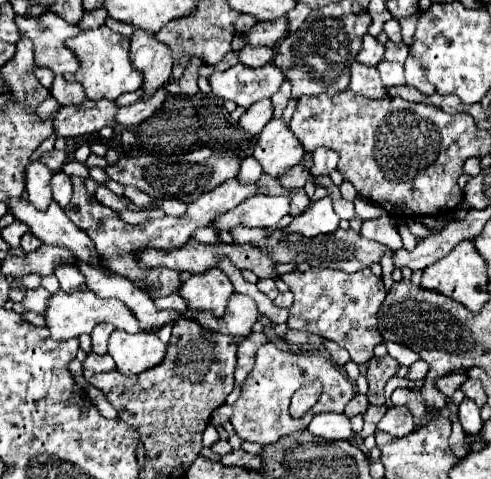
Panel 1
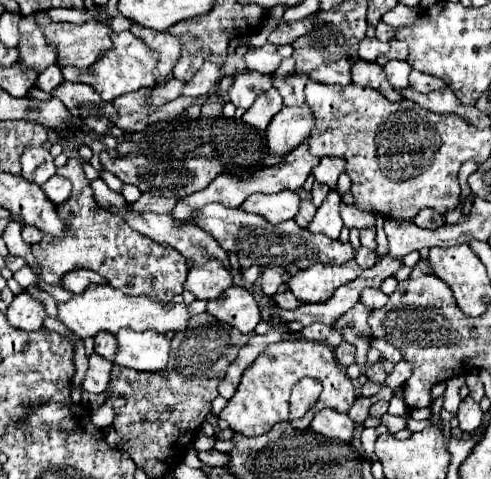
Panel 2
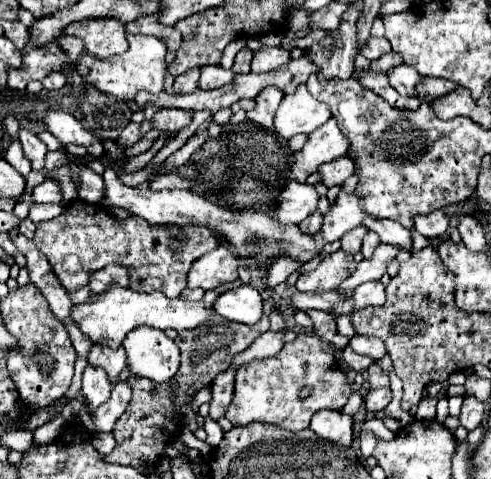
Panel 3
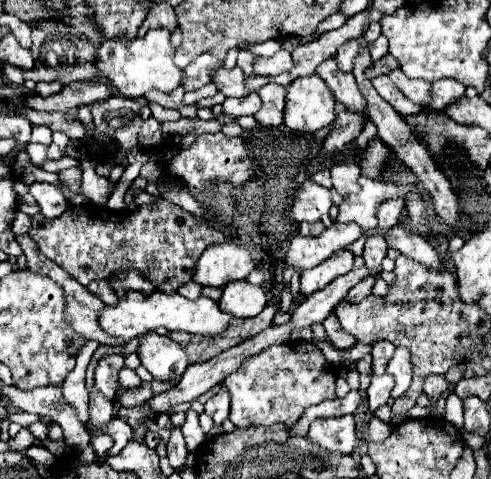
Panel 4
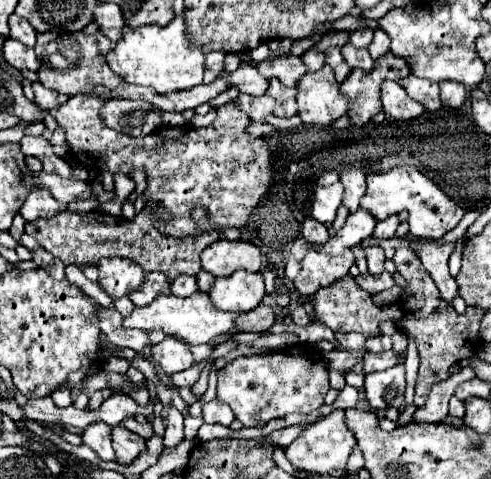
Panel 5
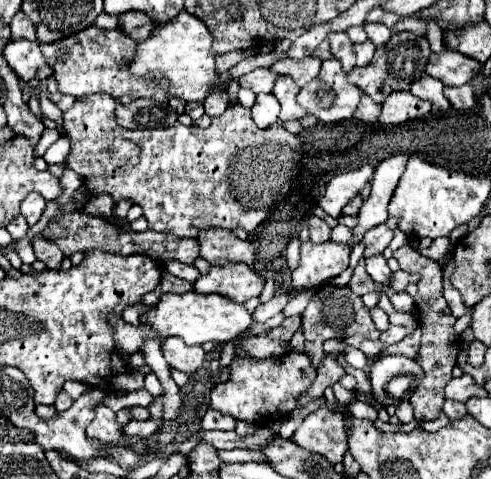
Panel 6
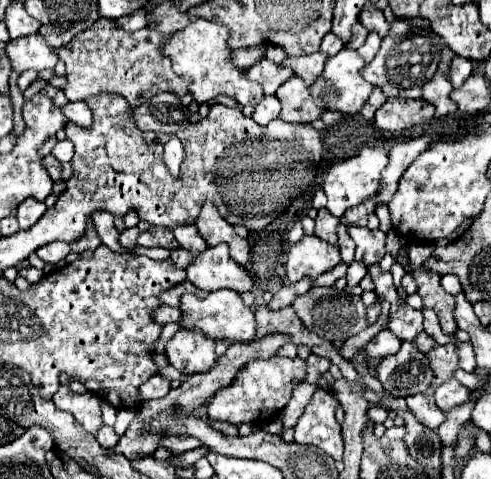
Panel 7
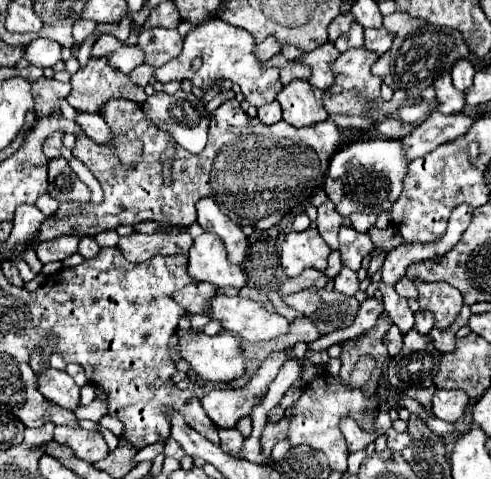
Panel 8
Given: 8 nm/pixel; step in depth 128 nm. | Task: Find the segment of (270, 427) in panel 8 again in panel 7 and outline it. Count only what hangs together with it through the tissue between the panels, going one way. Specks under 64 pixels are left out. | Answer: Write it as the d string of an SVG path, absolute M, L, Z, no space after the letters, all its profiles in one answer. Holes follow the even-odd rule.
M302 382L302 384L294 390L290 402L288 402L288 404L284 406L284 410L282 410L282 420L280 420L280 422L282 422L282 428L294 428L294 426L296 426L300 414L304 412L306 404L310 402L314 390L316 390L316 386L314 386L314 384L306 384L306 382Z

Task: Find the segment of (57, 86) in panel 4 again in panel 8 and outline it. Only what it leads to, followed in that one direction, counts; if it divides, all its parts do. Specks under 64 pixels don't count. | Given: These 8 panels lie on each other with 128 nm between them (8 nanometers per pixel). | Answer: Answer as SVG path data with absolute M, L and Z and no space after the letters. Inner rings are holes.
M78 112L78 120L76 120L84 134L88 138L92 138L94 142L98 144L110 144L112 142L112 130L108 128L106 120L100 116L100 114L84 114L84 112Z

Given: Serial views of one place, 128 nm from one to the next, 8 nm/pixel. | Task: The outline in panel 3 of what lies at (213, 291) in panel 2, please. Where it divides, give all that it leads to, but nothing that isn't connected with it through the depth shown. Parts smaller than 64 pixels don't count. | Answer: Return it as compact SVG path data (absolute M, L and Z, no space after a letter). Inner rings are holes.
M224 246L208 252L208 256L202 256L196 264L192 264L188 272L188 288L214 290L218 284L238 280L238 262L238 256Z

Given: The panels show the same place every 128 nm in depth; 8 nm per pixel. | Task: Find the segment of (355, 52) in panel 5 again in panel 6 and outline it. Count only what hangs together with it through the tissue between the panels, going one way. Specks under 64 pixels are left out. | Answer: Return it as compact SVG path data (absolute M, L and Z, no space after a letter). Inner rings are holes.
M366 40L362 44L354 44L356 66L368 66L370 60L372 60L372 56L374 56L374 50L376 50L376 46L370 40Z

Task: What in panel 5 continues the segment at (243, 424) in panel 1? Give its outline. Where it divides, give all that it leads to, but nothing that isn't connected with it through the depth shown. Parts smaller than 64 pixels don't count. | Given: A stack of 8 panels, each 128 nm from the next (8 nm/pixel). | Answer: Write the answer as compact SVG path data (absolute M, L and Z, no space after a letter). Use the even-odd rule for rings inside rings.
M298 344L292 346L292 350L278 350L262 356L244 356L232 360L218 374L216 398L226 402L244 426L266 426L272 418L282 418L290 412L310 414L324 404L328 388L330 384L324 358L320 362L316 354L312 356L310 350Z

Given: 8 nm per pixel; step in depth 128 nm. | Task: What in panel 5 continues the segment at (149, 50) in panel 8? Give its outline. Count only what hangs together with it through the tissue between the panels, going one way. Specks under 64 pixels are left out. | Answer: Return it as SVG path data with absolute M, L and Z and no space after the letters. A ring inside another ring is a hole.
M74 32L74 34L38 34L38 42L34 46L38 58L42 60L42 66L38 70L38 78L40 82L50 88L56 90L60 94L66 96L76 96L76 94L92 94L98 86L102 86L104 90L116 90L120 84L124 84L124 80L120 80L120 76L116 76L116 72L112 72L108 68L106 62L106 54L116 48L116 42L112 42L110 38L106 38L102 32L96 34L84 34L84 32ZM52 54L62 54L66 58L66 62L74 62L64 70L58 68L50 68L50 56Z

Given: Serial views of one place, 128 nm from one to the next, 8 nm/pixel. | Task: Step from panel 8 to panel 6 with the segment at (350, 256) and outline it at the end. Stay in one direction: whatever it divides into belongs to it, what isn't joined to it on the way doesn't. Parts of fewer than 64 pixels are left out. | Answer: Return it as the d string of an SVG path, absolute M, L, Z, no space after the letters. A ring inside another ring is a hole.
M384 224L376 226L376 228L370 228L364 236L362 236L362 242L364 242L364 258L370 258L370 256L376 256L376 254L382 254L390 240L392 240L392 230L388 230Z

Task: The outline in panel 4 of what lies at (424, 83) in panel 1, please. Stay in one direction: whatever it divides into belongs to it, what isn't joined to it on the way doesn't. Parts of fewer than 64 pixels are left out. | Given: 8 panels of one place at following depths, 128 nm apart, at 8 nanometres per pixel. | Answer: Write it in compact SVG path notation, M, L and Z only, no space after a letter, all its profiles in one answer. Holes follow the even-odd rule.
M442 78L442 80L432 82L432 104L430 104L430 108L436 108L436 110L448 108L456 100L460 100L460 96L464 96L464 90L466 88L460 82L450 80L450 78Z

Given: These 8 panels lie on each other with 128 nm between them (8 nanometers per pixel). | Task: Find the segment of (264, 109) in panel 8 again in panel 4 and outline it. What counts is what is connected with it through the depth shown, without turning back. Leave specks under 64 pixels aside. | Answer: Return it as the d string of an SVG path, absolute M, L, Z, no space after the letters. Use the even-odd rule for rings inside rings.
M252 92L250 96L246 98L226 98L222 108L224 108L224 114L228 116L254 116L260 108L262 100L256 92Z

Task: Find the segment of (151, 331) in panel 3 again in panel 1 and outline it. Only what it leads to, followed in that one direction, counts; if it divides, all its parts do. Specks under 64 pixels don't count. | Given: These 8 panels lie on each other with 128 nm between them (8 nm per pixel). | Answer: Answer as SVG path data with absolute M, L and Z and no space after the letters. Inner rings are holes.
M114 330L108 340L108 354L116 362L116 370L124 376L134 376L158 366L166 356L166 344L154 332L128 334Z

